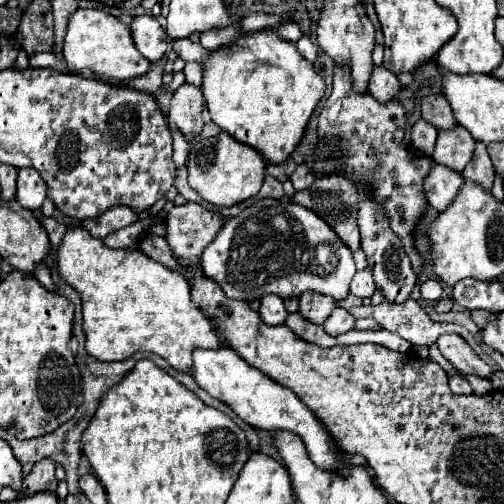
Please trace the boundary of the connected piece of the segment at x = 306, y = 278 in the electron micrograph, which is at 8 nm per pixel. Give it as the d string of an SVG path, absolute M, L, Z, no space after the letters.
M261 199L255 201L251 207L247 207L241 215L229 219L219 235L207 245L203 251L203 271L217 281L227 297L231 299L259 299L267 293L275 293L279 297L297 297L303 291L317 291L323 295L333 297L335 301L341 301L349 293L351 277L355 275L355 263L351 249L337 237L337 233L323 223L321 217L317 217L311 209L303 209L301 205L291 203L289 199Z

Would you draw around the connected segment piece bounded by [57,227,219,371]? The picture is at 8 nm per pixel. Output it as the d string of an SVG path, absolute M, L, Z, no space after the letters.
M69 227L57 247L57 275L67 283L71 285L79 295L81 295L81 301L83 301L83 331L85 331L85 351L99 359L99 361L121 361L123 357L129 357L133 355L135 351L149 351L149 353L155 353L159 357L163 357L171 367L179 369L179 371L189 371L191 369L191 351L195 347L205 347L205 349L217 349L219 347L219 339L215 337L215 331L211 329L211 323L207 321L207 317L203 317L203 313L199 313L199 309L195 309L195 305L191 305L191 297L189 297L189 283L183 275L179 275L177 271L171 271L151 259L147 259L139 249L111 249L107 245L101 243L101 239L95 239L87 233L87 229L83 227Z

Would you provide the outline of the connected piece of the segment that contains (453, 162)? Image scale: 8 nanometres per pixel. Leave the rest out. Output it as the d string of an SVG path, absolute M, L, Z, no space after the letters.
M455 125L451 129L441 129L437 135L433 159L441 165L447 165L455 171L463 171L465 165L469 163L471 155L475 149L475 139L463 125Z

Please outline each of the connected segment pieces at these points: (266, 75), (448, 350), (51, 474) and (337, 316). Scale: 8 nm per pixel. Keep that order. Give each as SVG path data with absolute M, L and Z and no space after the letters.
M259 29L255 33L241 35L237 43L233 43L233 47L225 45L215 51L209 51L209 55L203 59L201 65L203 65L201 91L213 123L217 123L223 131L231 133L233 139L257 149L269 163L285 161L295 149L295 145L301 141L307 121L325 93L325 81L315 71L313 63L307 61L297 51L295 43L281 39L271 29Z
M447 333L447 335L439 337L437 345L439 345L439 351L443 353L443 357L455 365L455 369L459 369L463 373L473 373L473 375L479 375L485 379L491 377L493 369L467 345L467 341L463 341L463 337L459 337L455 333Z
M43 459L33 465L31 473L23 481L25 493L33 495L39 491L55 491L57 489L57 477L55 477L55 461Z
M337 307L331 317L323 323L323 329L327 329L329 335L339 335L339 333L347 333L355 327L355 317L345 311L343 307Z

